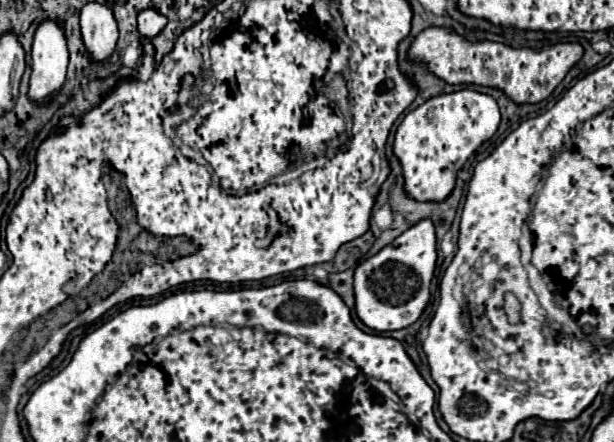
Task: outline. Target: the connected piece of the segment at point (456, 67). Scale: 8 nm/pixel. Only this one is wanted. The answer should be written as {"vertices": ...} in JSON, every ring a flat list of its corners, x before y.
{"vertices":[[427,28,423,30,411,44,407,58,411,62,421,62,427,70,445,80,447,84,477,84,499,88,505,92,509,100,515,104,537,104,551,96,557,84,565,78,571,66,583,56,583,48,579,44,555,44,543,50,513,50,499,42,467,42,461,36,447,32,445,28]]}

